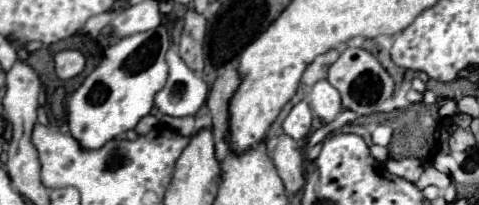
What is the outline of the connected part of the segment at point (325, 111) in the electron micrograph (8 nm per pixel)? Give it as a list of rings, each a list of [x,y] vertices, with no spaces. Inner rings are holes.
[[[319,80],[311,92],[309,92],[309,106],[311,110],[323,120],[331,122],[337,118],[337,114],[343,110],[339,90],[333,88],[327,80]]]

